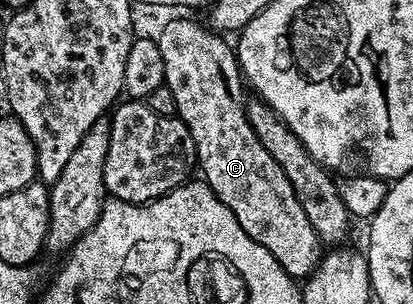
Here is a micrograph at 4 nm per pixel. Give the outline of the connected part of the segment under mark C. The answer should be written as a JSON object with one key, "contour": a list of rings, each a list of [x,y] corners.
{"contour":[[[176,17],[166,22],[155,40],[162,51],[164,85],[174,93],[177,104],[175,116],[186,123],[190,139],[194,139],[198,169],[204,172],[201,173],[203,180],[208,182],[214,195],[218,195],[218,199],[230,207],[234,219],[238,219],[242,231],[246,231],[250,239],[262,243],[262,247],[266,247],[266,251],[278,259],[278,263],[293,279],[306,279],[320,264],[322,242],[314,227],[310,227],[310,219],[306,219],[306,211],[302,211],[302,203],[298,203],[298,195],[294,195],[290,179],[286,179],[282,167],[274,163],[274,155],[262,147],[258,135],[254,135],[250,127],[244,113],[245,102],[240,101],[242,74],[233,46],[227,45],[224,42],[227,40],[207,24],[199,25],[188,17]]]}

